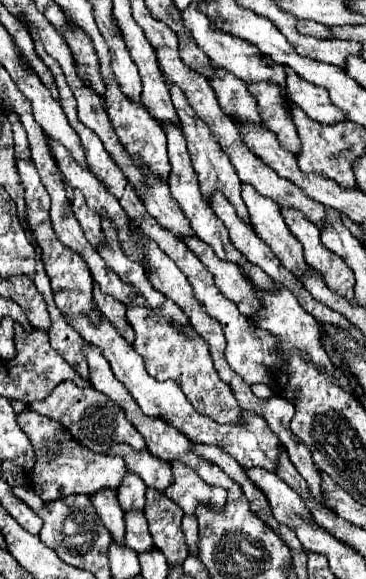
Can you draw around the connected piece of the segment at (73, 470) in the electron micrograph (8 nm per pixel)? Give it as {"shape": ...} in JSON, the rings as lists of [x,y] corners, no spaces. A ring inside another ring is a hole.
{"shape":[[[31,406],[17,414],[17,424],[23,428],[23,432],[29,436],[33,444],[35,450],[33,488],[43,502],[53,502],[69,494],[91,496],[101,488],[117,488],[121,484],[121,478],[127,474],[121,456],[95,454],[89,448],[79,446],[79,442],[67,430],[63,430],[61,424],[57,424],[57,420],[37,414]]]}

